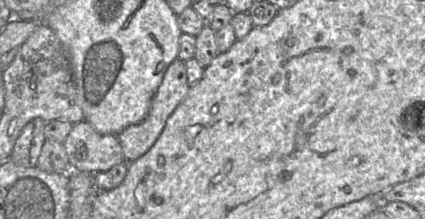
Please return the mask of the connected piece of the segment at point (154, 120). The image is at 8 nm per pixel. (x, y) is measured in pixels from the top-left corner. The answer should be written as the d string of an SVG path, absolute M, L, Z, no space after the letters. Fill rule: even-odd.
M177 58L165 71L162 82L153 96L146 118L138 124L126 127L117 135L125 161L132 162L136 160L153 146L163 131L167 119L186 96L189 87L185 62Z

